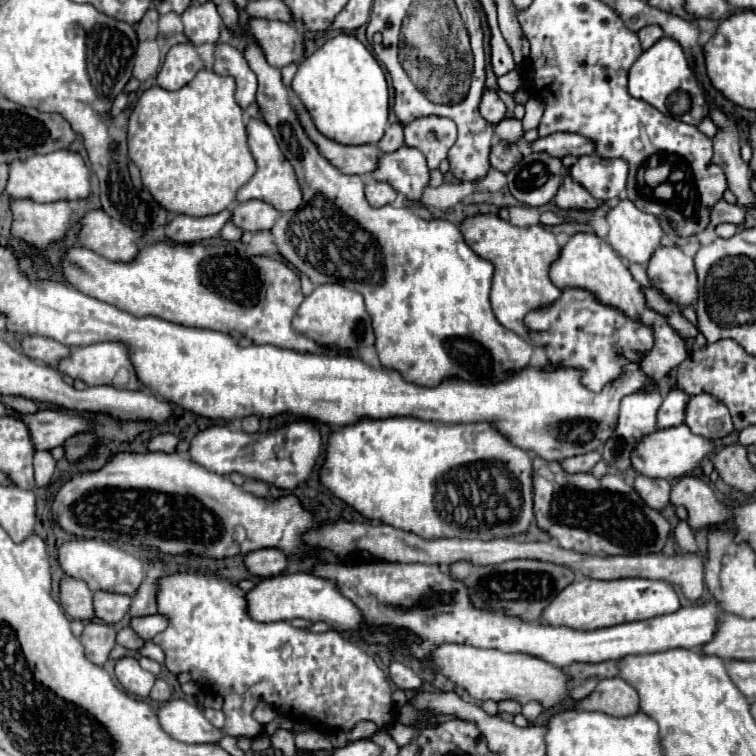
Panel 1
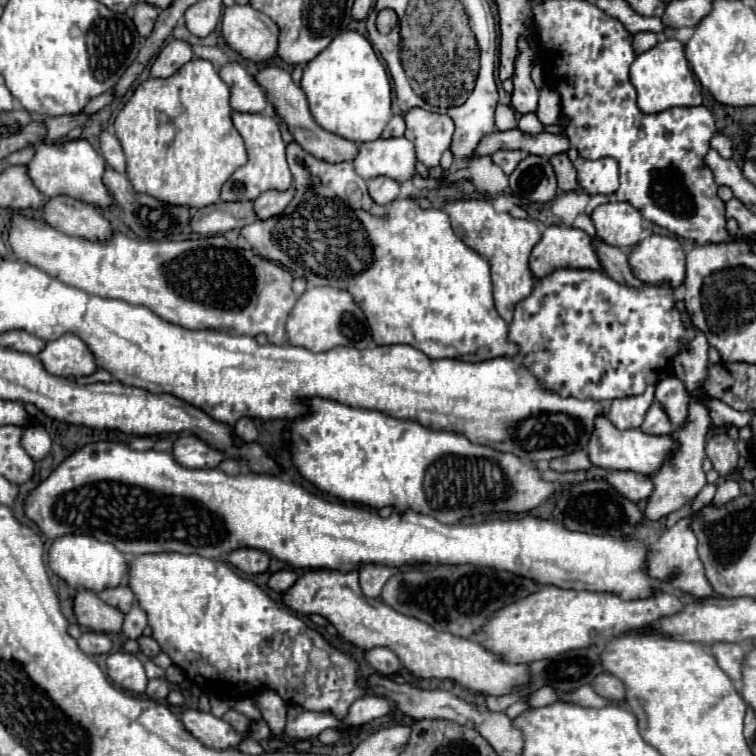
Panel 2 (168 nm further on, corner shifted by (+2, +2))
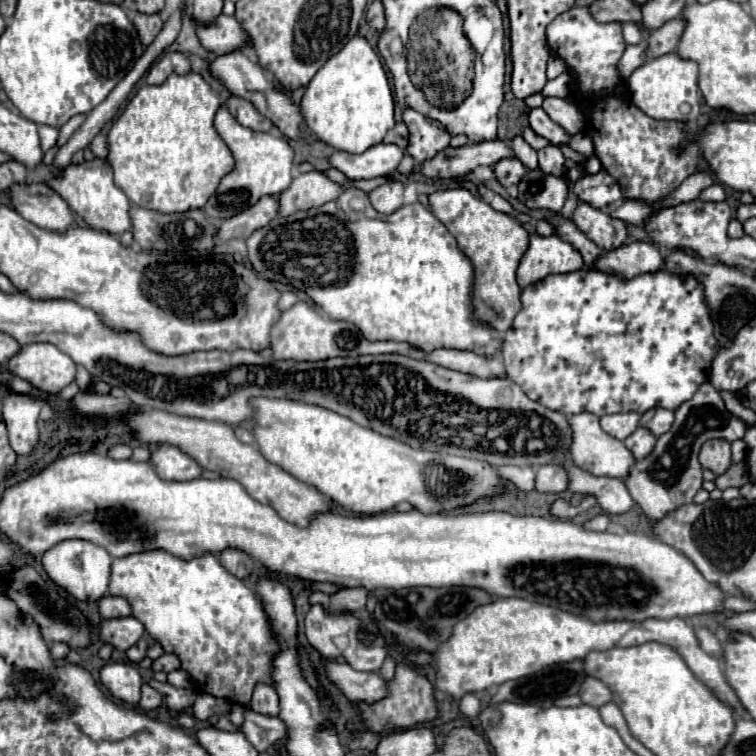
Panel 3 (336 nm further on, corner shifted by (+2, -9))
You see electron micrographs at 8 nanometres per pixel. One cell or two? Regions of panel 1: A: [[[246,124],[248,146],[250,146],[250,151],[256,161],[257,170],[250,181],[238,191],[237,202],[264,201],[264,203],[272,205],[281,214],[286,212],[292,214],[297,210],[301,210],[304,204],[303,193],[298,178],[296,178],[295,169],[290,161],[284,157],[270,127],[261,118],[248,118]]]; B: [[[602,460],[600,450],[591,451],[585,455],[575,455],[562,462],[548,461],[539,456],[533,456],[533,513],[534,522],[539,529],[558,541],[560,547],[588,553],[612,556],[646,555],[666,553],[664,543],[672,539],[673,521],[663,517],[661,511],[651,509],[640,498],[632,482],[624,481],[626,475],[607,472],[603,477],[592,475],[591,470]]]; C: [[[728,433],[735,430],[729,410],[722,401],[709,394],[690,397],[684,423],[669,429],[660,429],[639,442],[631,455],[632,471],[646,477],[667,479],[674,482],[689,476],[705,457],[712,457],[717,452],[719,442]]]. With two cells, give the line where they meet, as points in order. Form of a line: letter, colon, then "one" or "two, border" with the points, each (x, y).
A: one
B: two, border (561, 462), (561, 466), (568, 472), (590, 472)
C: two, border (684, 423), (698, 434), (719, 441)

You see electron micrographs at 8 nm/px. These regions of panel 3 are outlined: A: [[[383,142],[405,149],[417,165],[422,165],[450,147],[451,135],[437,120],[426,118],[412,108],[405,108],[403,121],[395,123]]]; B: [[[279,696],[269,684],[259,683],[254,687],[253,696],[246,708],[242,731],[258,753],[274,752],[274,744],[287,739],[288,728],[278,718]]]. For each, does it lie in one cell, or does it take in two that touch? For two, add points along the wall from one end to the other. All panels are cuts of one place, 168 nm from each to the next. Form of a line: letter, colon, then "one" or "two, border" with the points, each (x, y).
A: two, border (404, 121), (408, 130), (405, 149)
B: two, border (247, 708), (264, 715), (277, 717)

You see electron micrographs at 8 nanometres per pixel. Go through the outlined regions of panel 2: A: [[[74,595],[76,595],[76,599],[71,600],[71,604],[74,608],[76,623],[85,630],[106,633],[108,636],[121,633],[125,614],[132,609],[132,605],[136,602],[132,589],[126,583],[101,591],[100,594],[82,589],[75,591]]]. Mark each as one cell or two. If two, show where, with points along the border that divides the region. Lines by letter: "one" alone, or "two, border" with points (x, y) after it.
A: two, border (97, 596), (108, 604), (115, 606), (124, 614)

